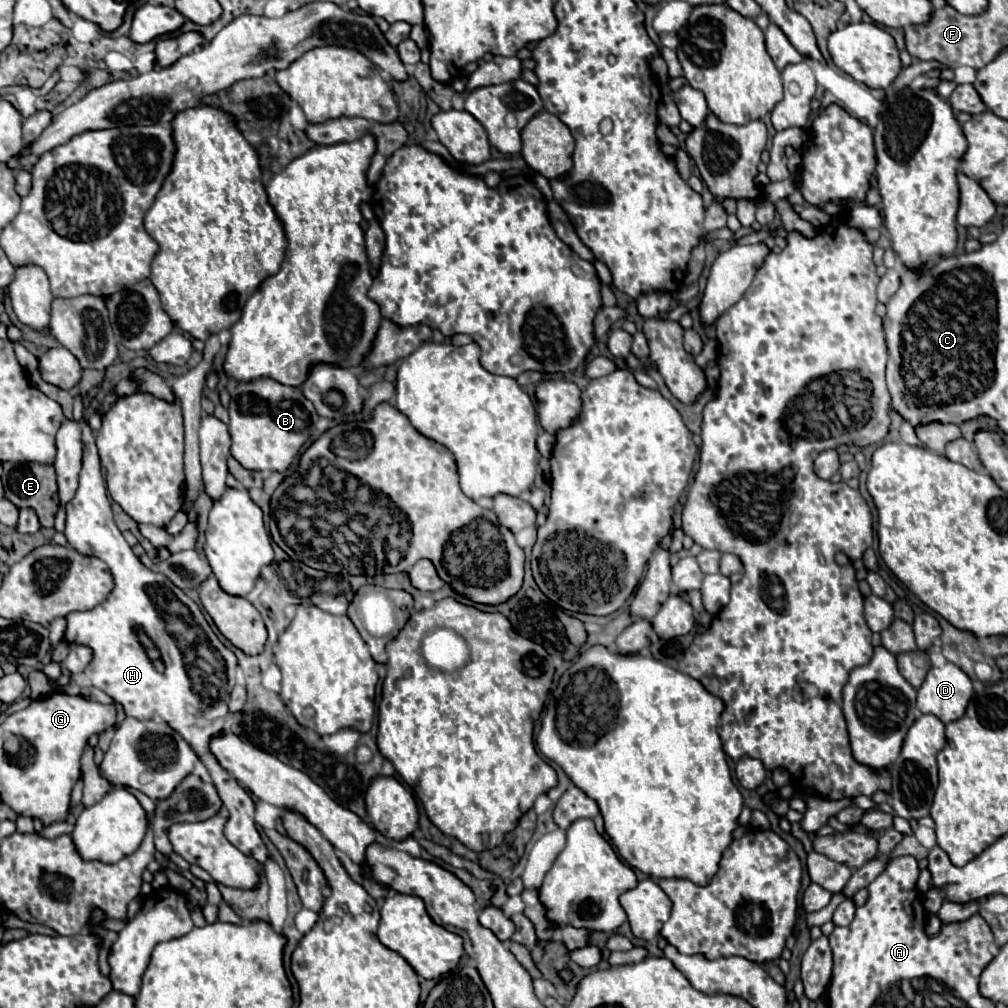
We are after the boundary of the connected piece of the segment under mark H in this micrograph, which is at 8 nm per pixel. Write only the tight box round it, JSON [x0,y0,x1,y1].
[65,420,267,864]

